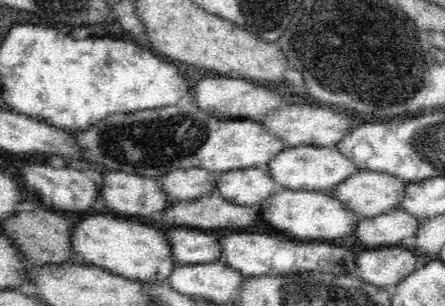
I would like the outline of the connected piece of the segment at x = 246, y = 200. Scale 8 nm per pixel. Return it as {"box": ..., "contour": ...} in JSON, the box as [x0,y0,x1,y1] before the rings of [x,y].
{"box":[213,166,280,209],"contour":[[[260,166],[220,172],[213,190],[232,204],[254,209],[280,186]]]}

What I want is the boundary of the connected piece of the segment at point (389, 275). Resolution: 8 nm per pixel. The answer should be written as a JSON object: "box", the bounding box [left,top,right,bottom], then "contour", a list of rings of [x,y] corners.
{"box":[348,245,416,288],"contour":[[[396,245],[357,252],[354,270],[348,272],[377,287],[391,288],[416,268],[416,255]]]}

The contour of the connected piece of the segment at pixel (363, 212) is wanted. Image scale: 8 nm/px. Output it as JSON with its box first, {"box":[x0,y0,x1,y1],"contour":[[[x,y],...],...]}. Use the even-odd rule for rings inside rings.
{"box":[326,170,406,217],"contour":[[[359,170],[326,192],[346,209],[362,217],[373,217],[395,210],[402,200],[406,182],[386,173]]]}

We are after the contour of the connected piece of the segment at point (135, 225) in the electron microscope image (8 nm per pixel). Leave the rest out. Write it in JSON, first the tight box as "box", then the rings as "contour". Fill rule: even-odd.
{"box":[72,214,174,281],"contour":[[[86,214],[73,220],[72,251],[84,265],[100,267],[134,281],[164,280],[172,272],[174,260],[167,237],[144,220],[132,221],[107,214]]]}

